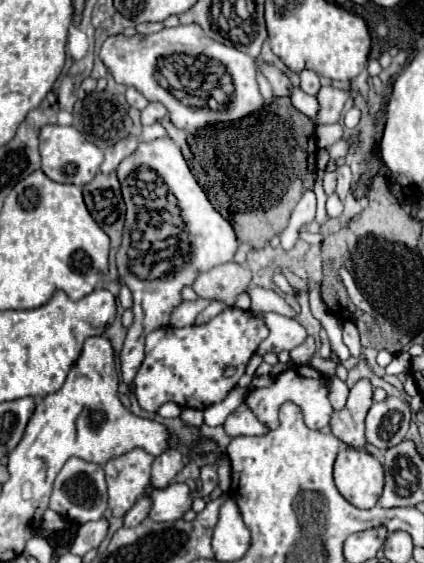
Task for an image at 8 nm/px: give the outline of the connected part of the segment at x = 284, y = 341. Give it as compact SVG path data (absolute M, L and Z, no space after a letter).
M250 311L254 317L262 319L264 325L268 327L270 335L260 343L258 347L258 355L266 355L266 353L280 353L280 351L292 351L296 345L300 345L306 339L306 329L284 315L278 313L256 313Z

